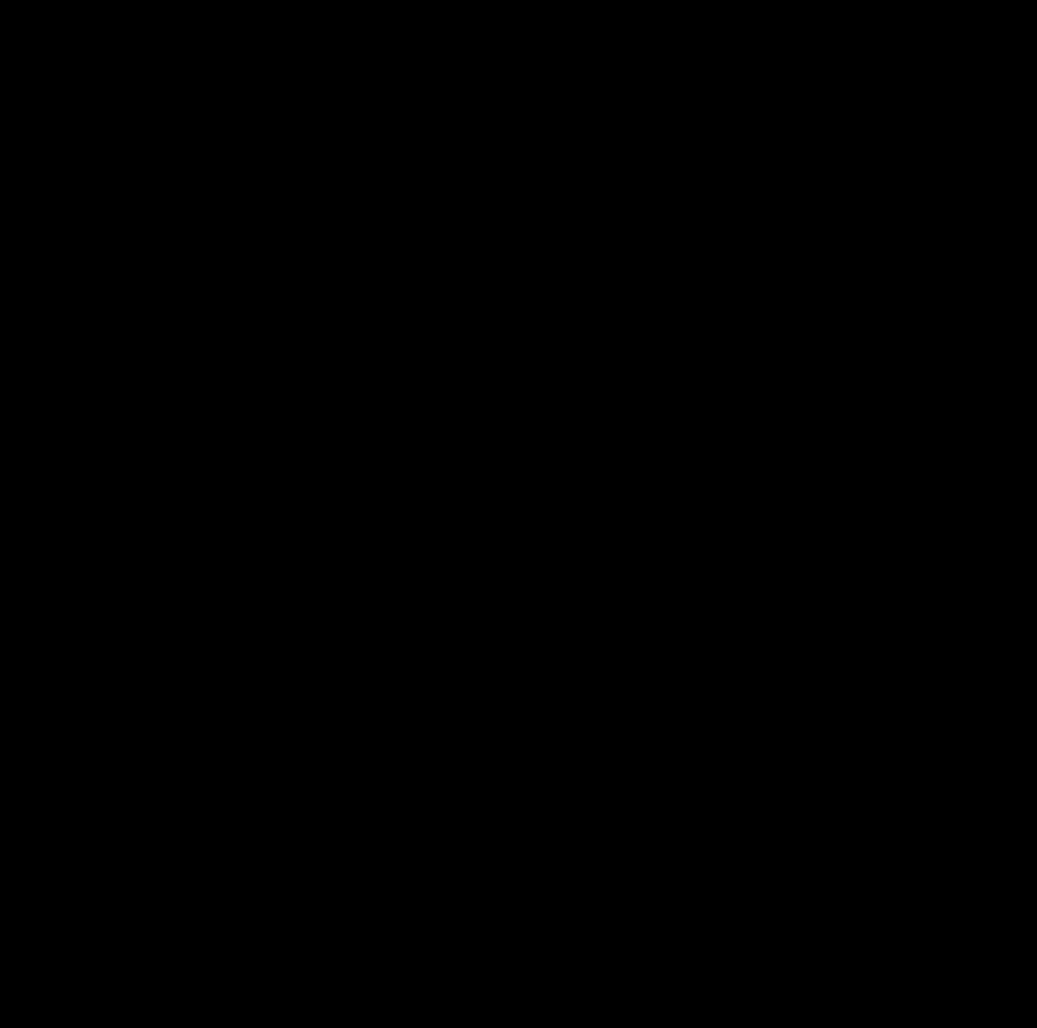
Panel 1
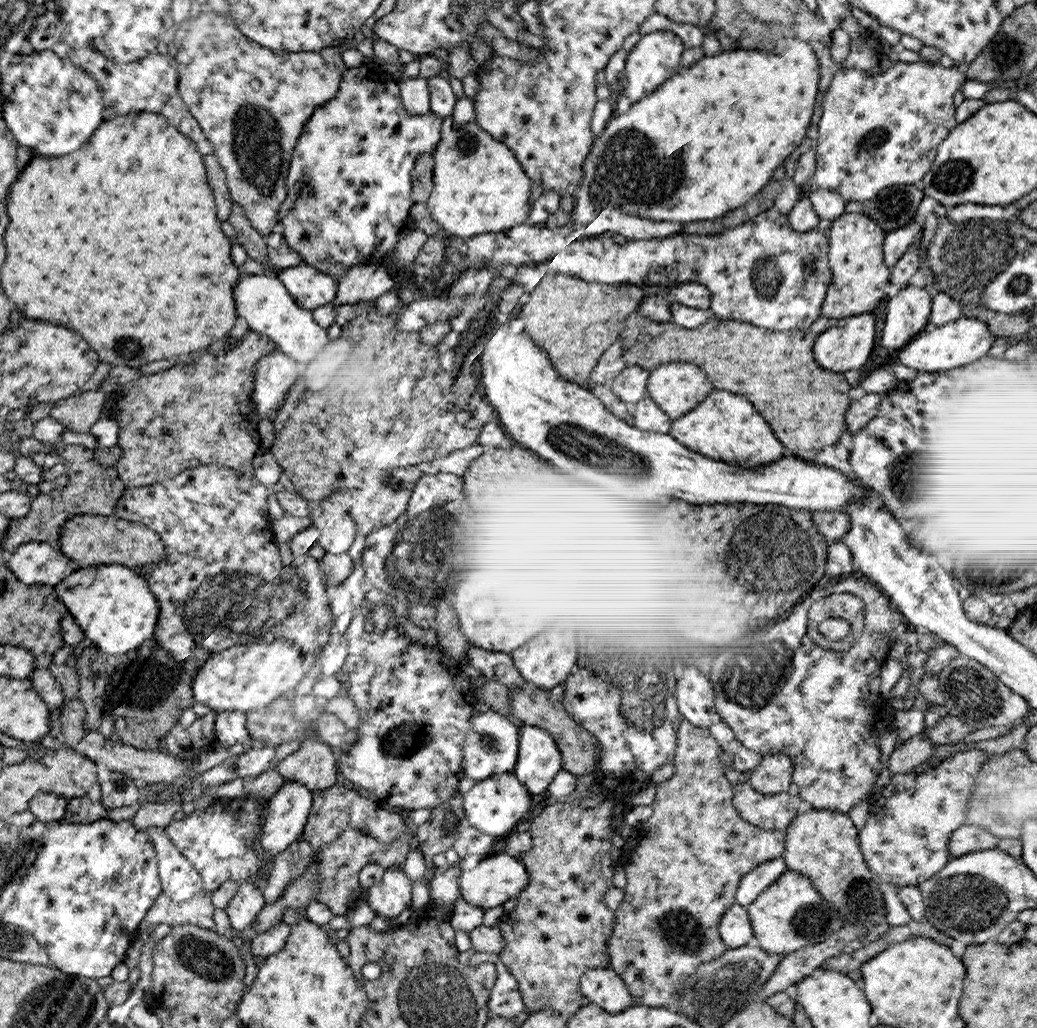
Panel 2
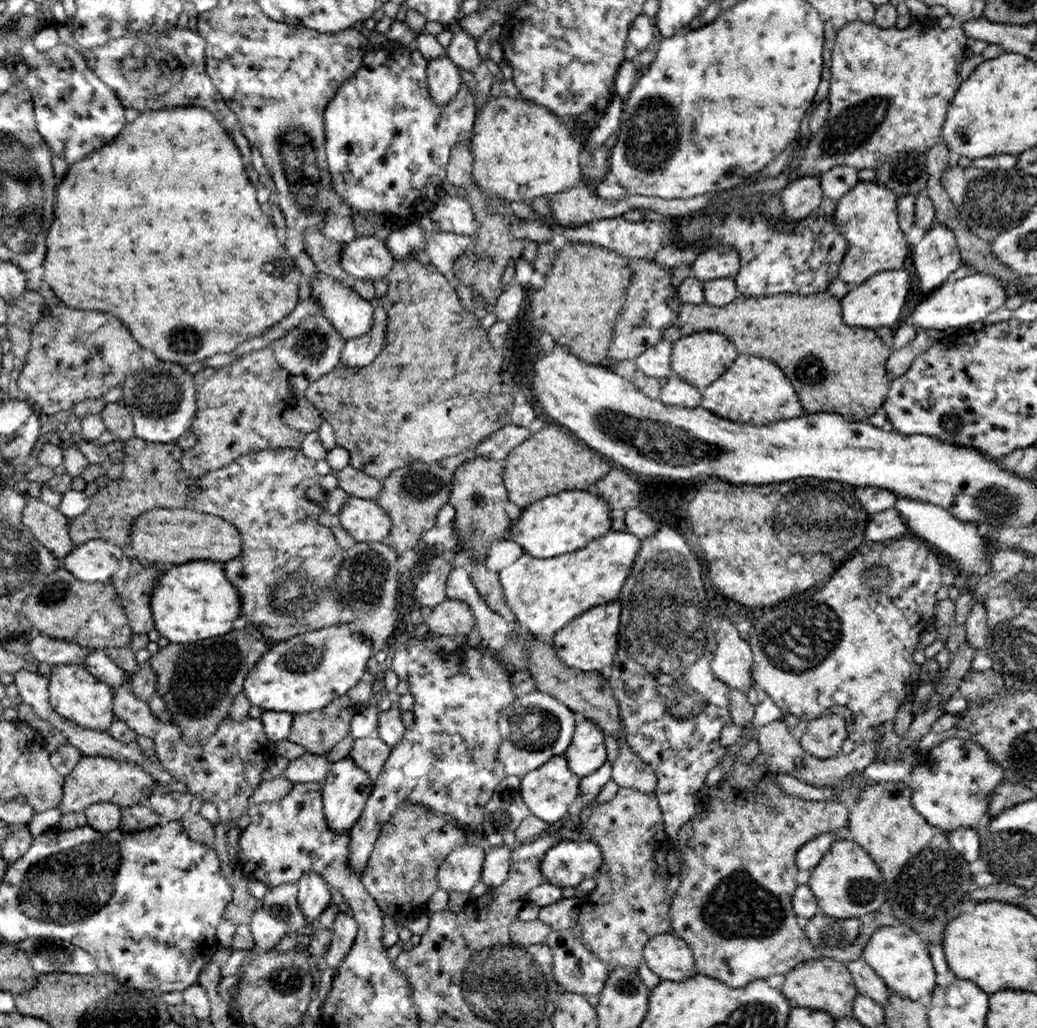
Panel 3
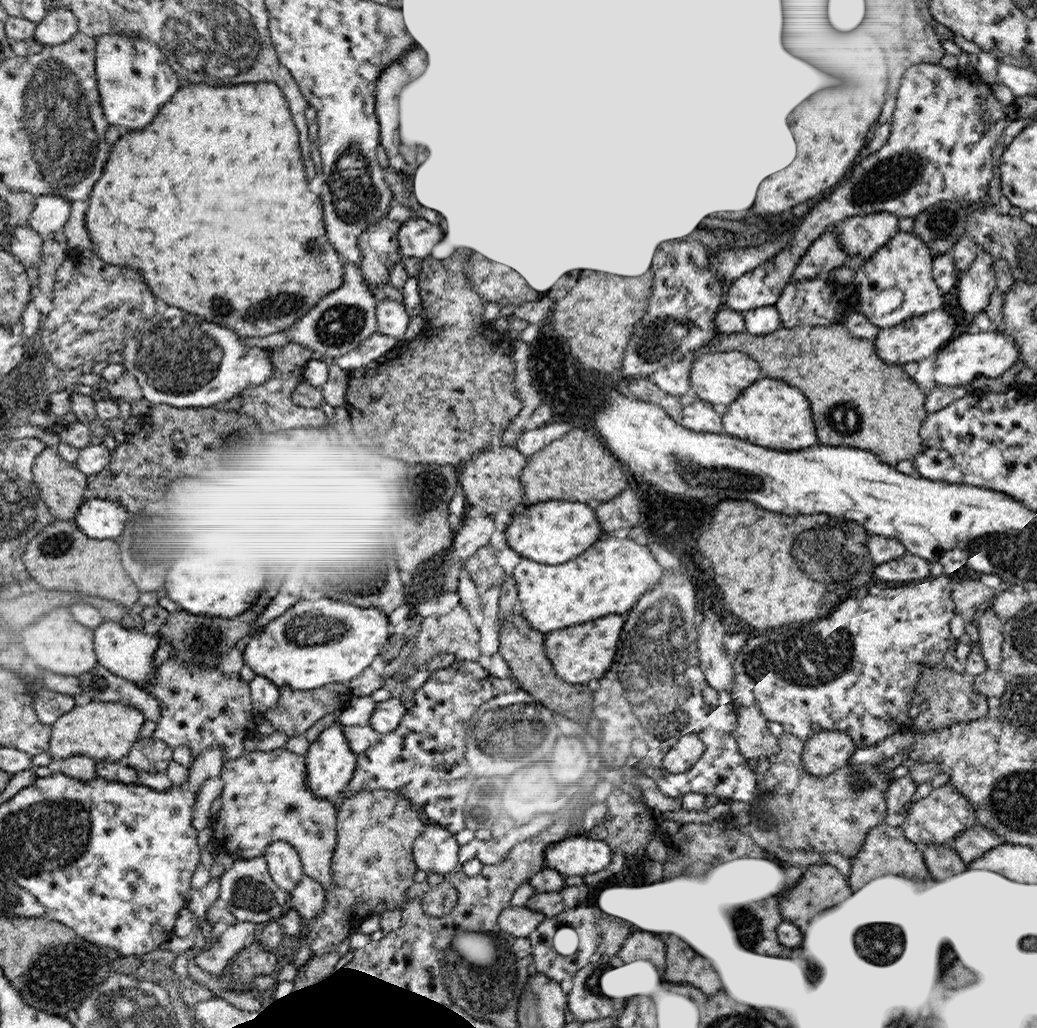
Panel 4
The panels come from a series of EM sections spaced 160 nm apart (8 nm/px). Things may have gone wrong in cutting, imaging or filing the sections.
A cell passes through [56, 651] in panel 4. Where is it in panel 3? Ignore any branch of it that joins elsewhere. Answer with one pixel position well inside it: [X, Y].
[72, 692]

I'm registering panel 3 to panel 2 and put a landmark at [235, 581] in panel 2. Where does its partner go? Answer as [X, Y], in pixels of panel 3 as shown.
[293, 566]

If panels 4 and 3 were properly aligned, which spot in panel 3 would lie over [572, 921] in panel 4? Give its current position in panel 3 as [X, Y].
[592, 922]

